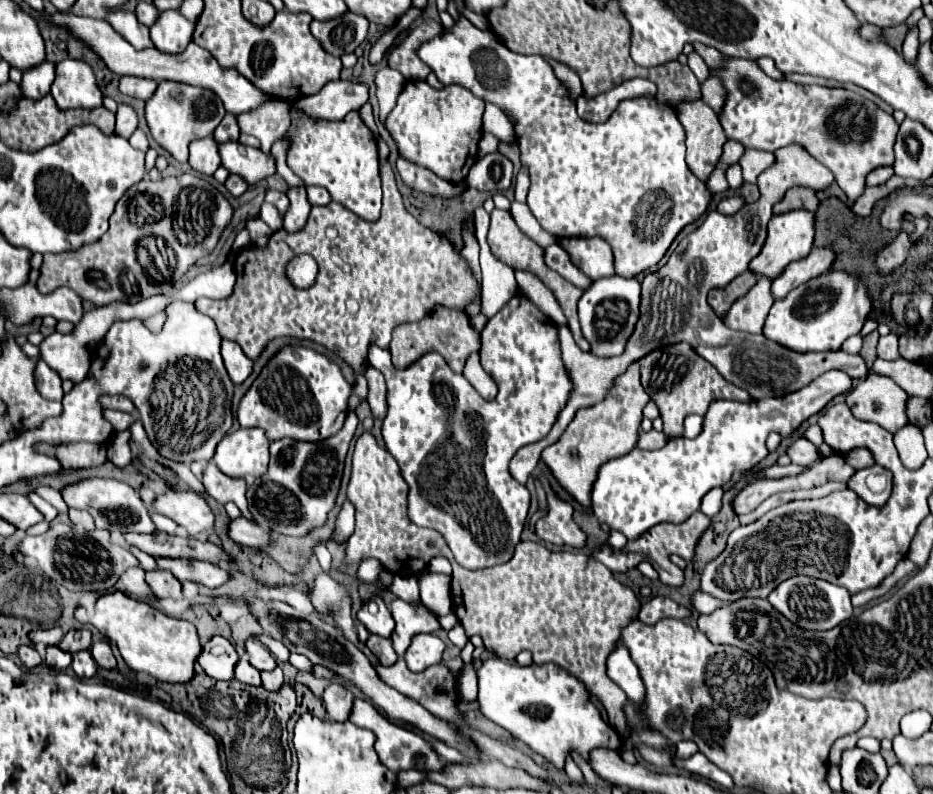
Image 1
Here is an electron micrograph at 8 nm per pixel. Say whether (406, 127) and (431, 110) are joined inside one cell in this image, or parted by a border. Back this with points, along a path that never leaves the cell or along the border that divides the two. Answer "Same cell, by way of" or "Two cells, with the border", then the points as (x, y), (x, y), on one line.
Same cell, by way of (427, 122)

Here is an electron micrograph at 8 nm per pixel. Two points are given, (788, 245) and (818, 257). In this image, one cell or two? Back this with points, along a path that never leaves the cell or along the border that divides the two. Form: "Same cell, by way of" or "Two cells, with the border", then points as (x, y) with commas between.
Two cells, with the border (772, 281), (777, 279), (777, 276), (780, 276), (785, 271), (785, 268), (789, 267), (789, 264), (808, 256), (814, 247)

